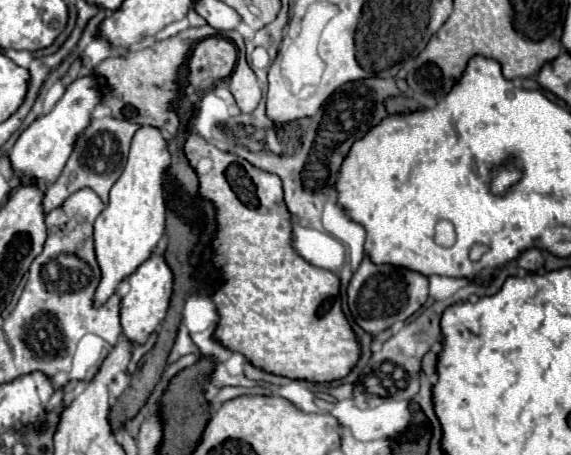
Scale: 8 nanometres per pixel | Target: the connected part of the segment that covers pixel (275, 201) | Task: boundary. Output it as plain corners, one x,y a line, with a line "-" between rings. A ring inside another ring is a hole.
189,134
183,152
197,172
199,196
213,202
217,218
217,230
211,238
211,264
219,270
223,286
211,294
219,314
213,338
227,350
247,356
255,368
277,376
307,382
331,382
347,376
359,360
359,342
341,310
339,278
329,270
311,266
291,248
291,218
285,210
281,180
275,174
253,168
249,162
229,152
221,152
197,134
-
209,158
213,162
211,168
197,170
199,162

